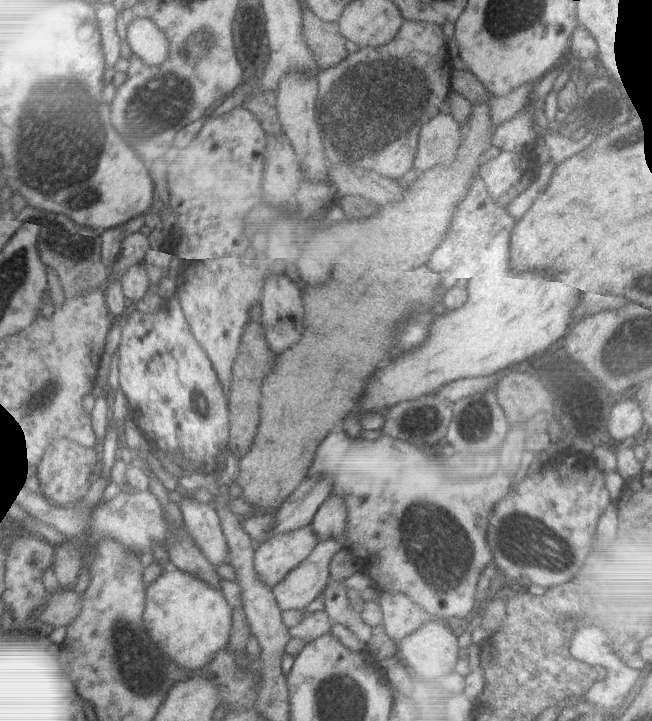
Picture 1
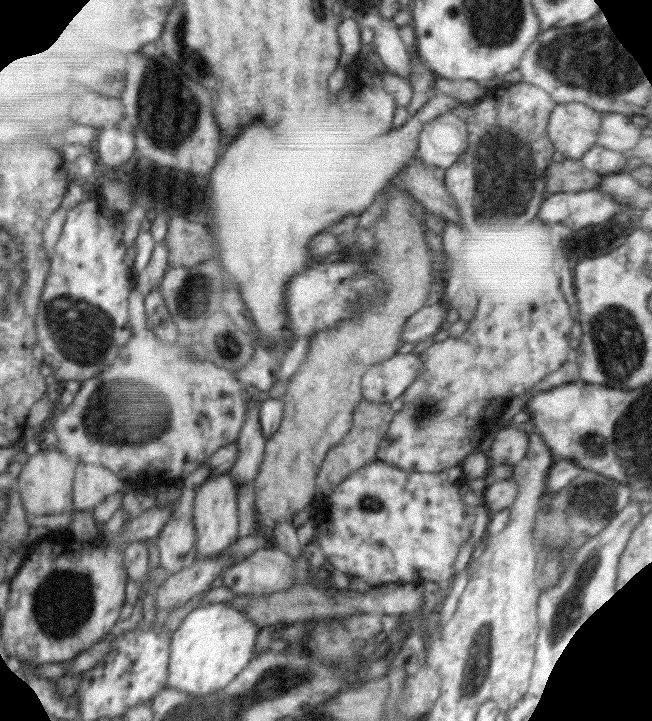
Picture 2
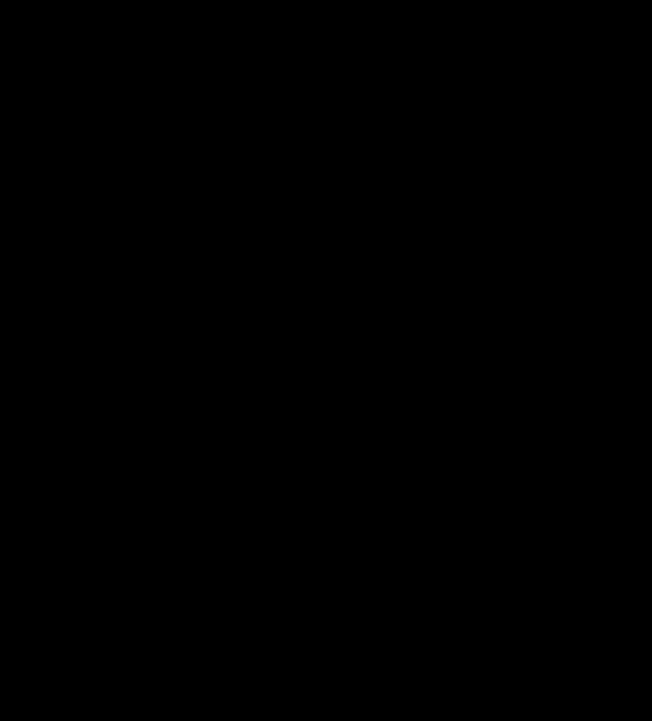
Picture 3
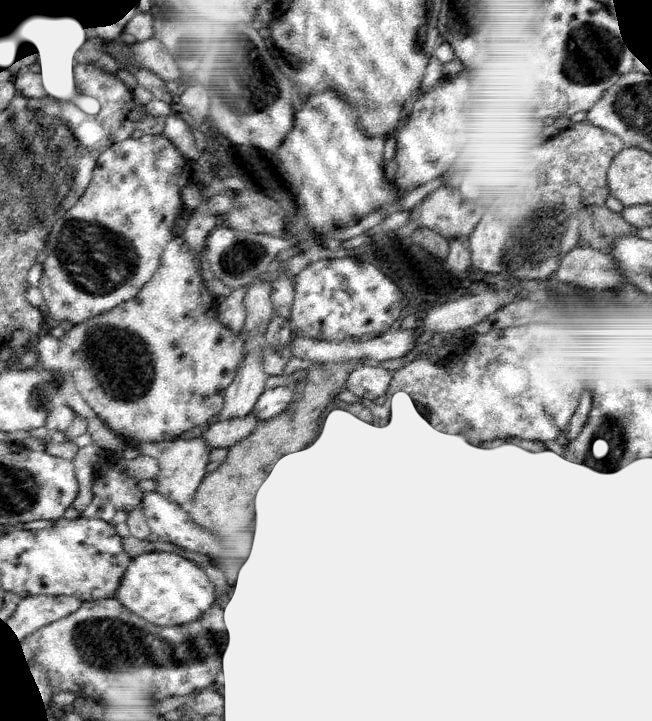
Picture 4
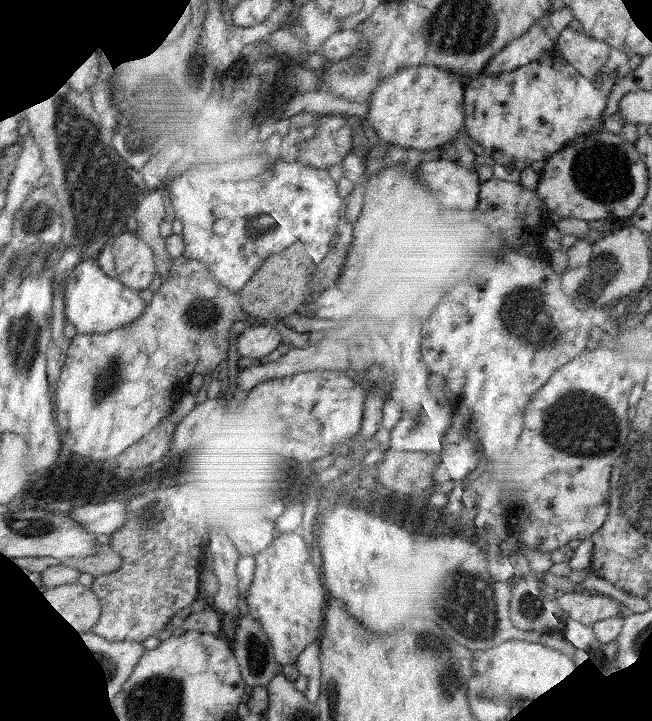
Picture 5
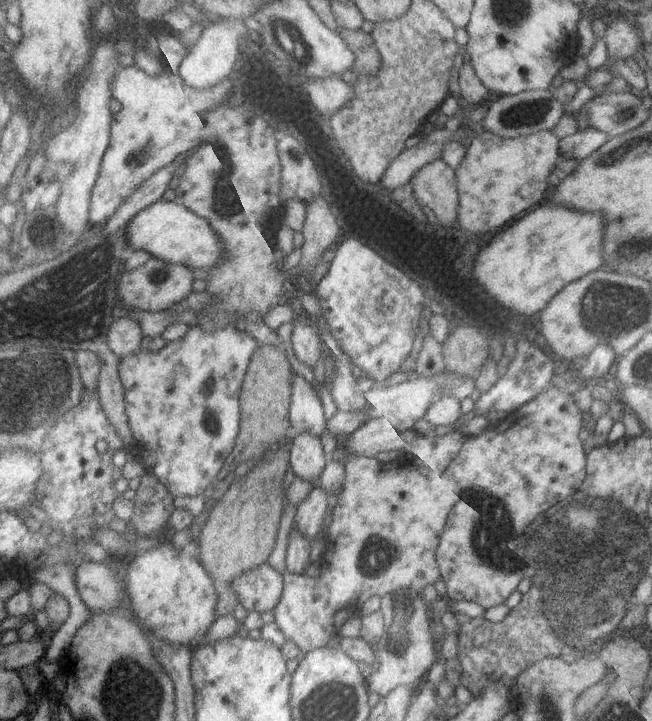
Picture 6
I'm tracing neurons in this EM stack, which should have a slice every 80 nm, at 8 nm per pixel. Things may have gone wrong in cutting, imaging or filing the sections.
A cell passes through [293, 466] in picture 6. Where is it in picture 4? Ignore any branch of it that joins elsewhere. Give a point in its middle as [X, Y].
[222, 434]

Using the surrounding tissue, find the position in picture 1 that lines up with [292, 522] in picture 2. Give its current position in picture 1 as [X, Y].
[230, 496]

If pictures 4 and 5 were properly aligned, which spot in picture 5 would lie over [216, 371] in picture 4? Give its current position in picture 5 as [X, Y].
[440, 342]

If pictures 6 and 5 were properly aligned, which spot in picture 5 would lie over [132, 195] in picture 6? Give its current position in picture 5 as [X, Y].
[50, 301]

